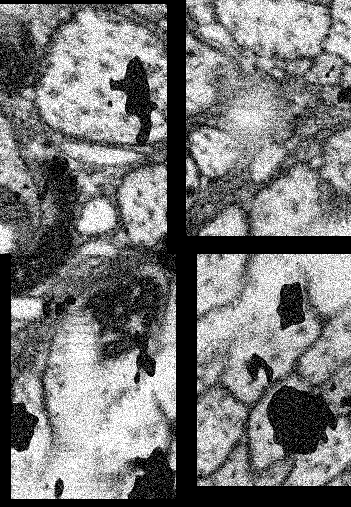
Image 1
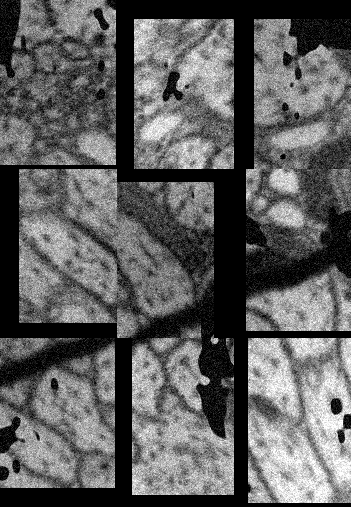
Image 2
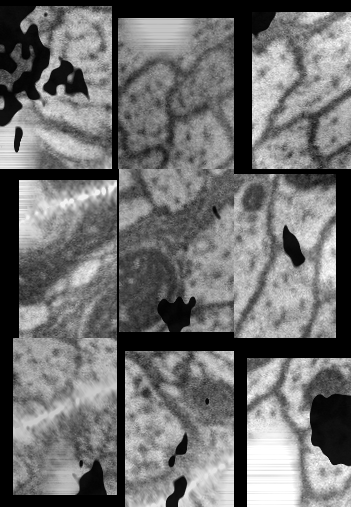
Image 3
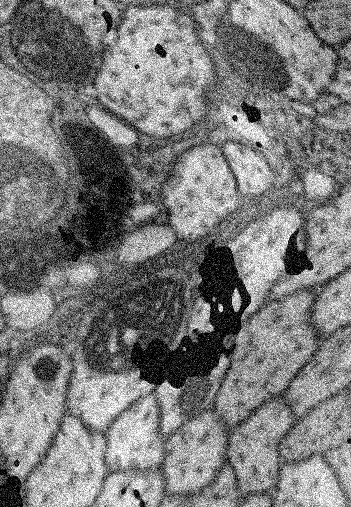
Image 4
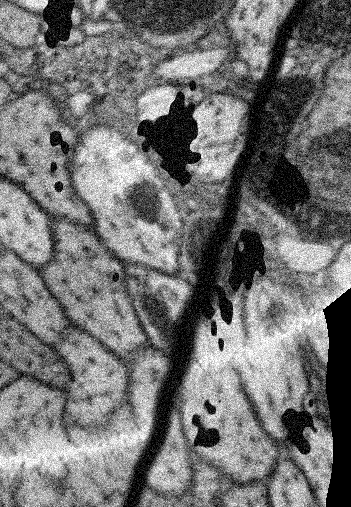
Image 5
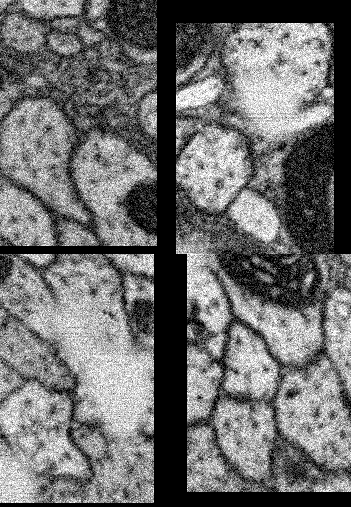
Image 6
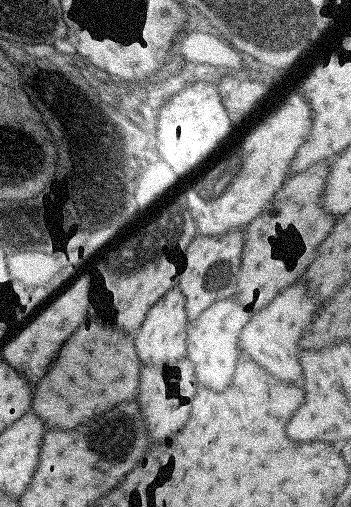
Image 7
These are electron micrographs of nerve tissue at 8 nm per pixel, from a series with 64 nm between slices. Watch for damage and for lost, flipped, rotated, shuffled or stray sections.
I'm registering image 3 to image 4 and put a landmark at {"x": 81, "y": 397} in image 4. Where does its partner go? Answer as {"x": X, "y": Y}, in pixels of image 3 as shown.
{"x": 288, "y": 215}

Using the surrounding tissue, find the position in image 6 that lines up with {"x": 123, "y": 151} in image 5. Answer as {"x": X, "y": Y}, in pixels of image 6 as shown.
{"x": 129, "y": 164}

